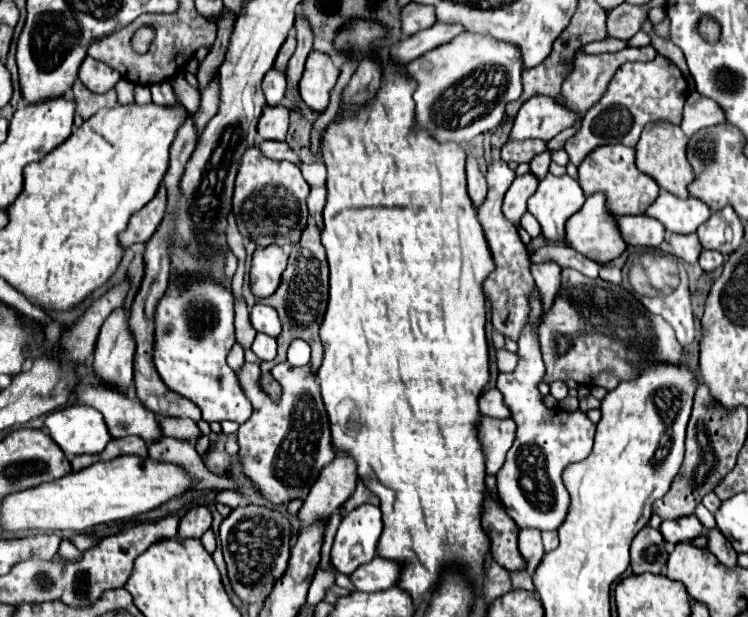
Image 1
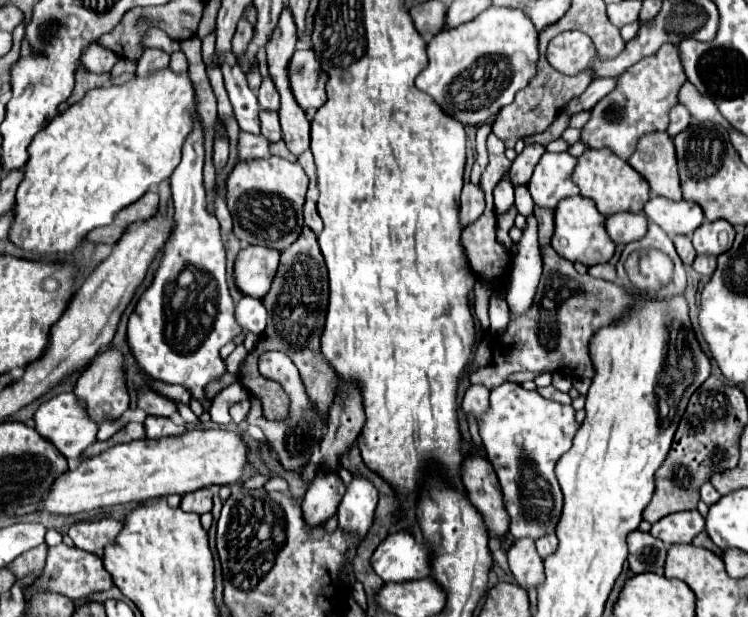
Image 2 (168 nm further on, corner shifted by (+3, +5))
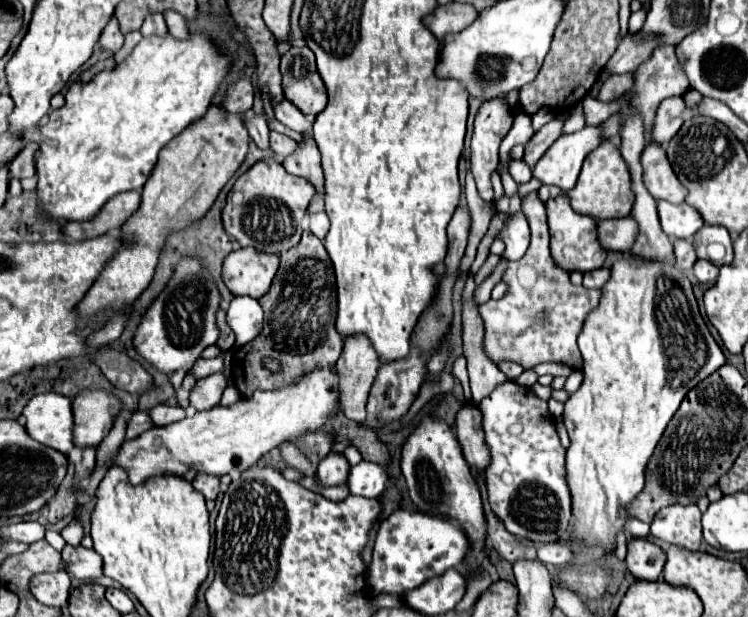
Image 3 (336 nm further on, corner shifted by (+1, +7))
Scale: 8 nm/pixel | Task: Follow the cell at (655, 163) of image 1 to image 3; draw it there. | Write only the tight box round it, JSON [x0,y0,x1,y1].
[641,144,687,204]

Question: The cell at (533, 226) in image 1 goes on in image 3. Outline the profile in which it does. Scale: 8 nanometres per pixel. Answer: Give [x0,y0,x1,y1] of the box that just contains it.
[509,160,531,184]

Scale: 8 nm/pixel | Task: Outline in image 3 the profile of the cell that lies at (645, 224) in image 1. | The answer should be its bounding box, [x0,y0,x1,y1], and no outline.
[597,216,637,252]

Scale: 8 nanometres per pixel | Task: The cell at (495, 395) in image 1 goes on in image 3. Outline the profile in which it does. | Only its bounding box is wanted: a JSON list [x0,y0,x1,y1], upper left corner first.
[479,192,601,370]

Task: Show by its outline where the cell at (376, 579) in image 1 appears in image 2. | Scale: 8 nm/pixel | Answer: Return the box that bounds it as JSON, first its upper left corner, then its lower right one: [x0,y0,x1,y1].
[371,530,429,582]

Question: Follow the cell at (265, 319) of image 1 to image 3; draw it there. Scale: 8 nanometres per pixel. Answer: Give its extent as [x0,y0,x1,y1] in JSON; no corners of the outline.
[227,296,263,348]

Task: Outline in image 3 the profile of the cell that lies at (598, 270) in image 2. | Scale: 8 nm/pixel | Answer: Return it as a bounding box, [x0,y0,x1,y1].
[583,268,609,288]

